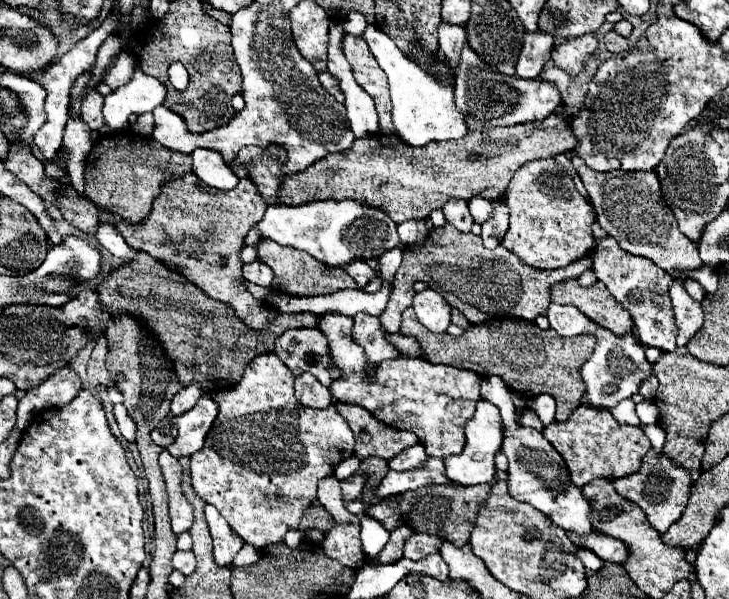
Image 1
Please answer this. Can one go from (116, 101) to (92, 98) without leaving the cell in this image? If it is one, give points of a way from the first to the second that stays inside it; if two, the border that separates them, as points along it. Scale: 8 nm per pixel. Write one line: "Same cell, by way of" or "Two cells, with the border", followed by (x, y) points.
Two cells, with the border (104, 97), (103, 113), (104, 117), (106, 118), (106, 127), (110, 129), (111, 132)

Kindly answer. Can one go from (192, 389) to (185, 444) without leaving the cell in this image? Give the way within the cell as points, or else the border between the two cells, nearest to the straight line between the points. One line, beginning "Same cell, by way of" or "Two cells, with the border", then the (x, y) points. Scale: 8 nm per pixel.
Two cells, with the border (174, 417), (181, 416), (181, 414), (185, 414), (185, 412), (194, 408), (201, 398), (211, 396)

